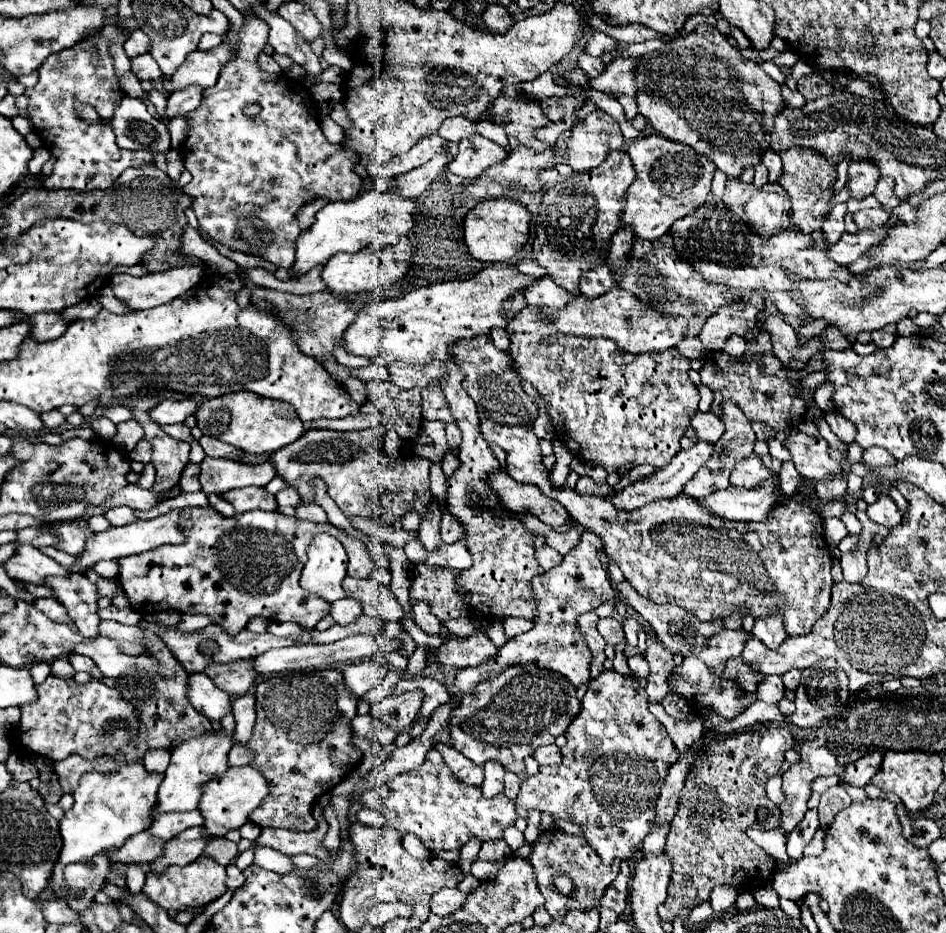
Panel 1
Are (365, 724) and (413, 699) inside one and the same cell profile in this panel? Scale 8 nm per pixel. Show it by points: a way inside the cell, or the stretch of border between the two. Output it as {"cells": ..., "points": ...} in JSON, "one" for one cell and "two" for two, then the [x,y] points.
{"cells":"two","points":[[371,714],[373,717],[376,717],[377,719],[383,721],[383,723],[391,727],[391,729],[397,731],[398,734]]}

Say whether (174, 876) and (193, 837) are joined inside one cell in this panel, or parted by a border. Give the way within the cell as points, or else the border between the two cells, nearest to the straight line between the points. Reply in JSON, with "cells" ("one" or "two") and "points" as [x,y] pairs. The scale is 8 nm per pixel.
{"cells":"two","points":[[149,871],[159,874],[165,872],[171,865],[185,866],[193,863],[193,861],[196,861],[204,854]]}

